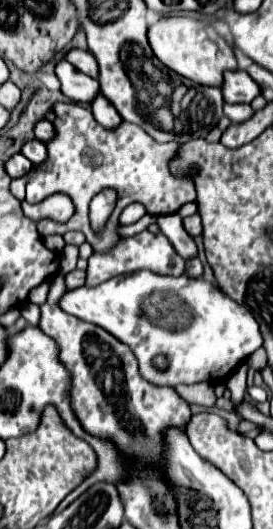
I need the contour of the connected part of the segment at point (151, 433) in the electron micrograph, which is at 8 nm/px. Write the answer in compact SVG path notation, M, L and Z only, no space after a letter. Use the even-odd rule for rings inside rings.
M45 302L41 306L39 328L59 344L59 358L67 366L67 370L71 372L71 378L73 378L71 402L73 402L73 410L75 410L75 416L79 418L81 426L95 436L111 438L129 456L135 456L135 454L137 454L137 458L145 456L145 468L151 468L155 464L155 460L161 458L161 430L165 426L185 428L185 424L191 416L189 404L177 394L177 390L173 386L153 386L151 382L145 382L145 378L141 378L135 354L129 350L129 346L125 346L123 342L117 342L117 338L113 338L107 330L103 330L99 326L91 326L75 316L69 316L51 302Z

